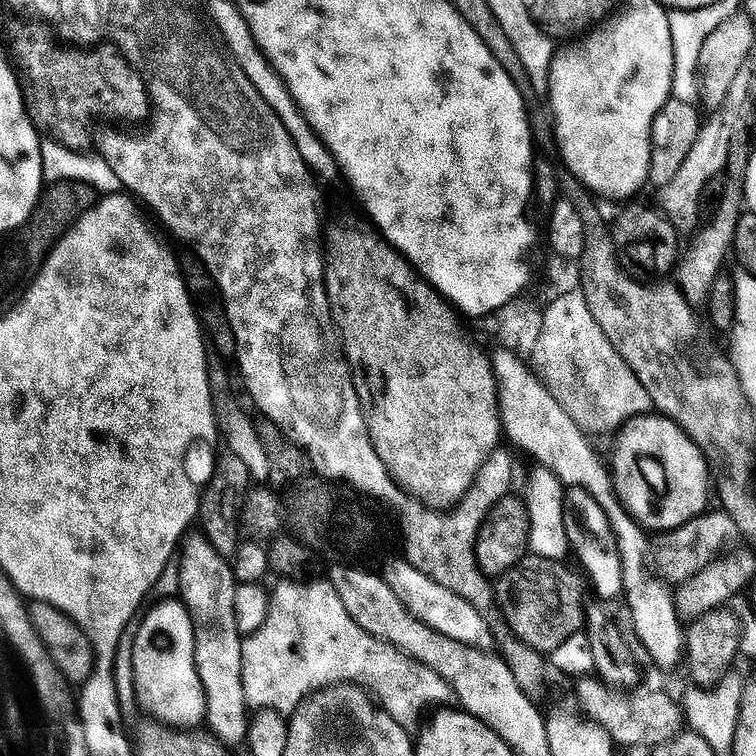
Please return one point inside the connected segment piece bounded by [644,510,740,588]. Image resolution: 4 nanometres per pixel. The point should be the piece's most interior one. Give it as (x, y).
(675, 557)

